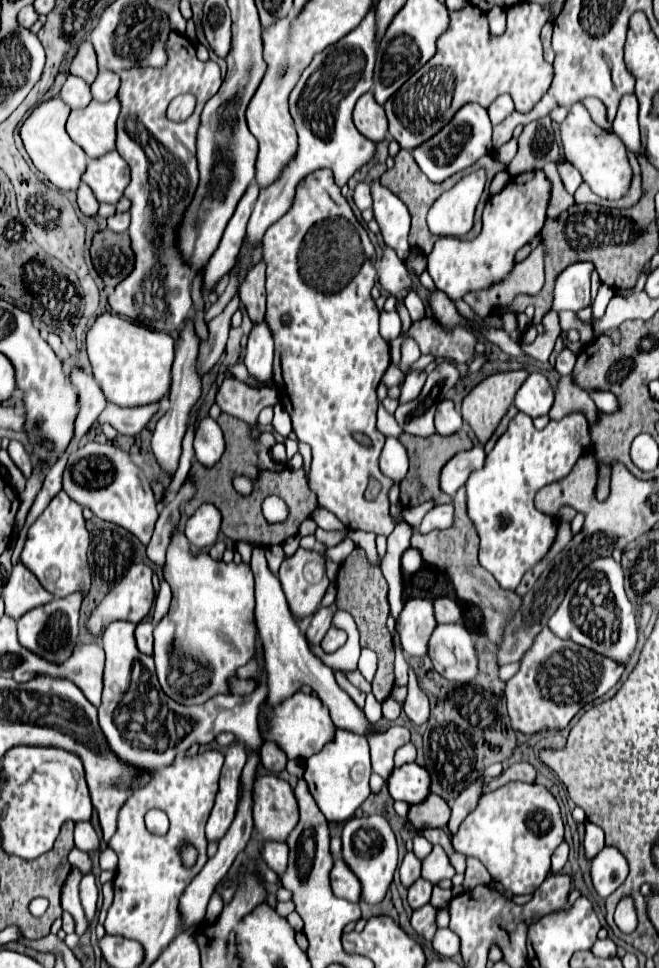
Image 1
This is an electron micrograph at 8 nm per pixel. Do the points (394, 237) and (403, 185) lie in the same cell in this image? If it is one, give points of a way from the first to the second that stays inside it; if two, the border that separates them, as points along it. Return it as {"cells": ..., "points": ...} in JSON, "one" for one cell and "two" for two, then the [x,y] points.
{"cells":"two","points":[[380,180],[386,188],[389,188],[406,204],[407,211],[410,211],[411,230],[408,242],[411,248]]}

